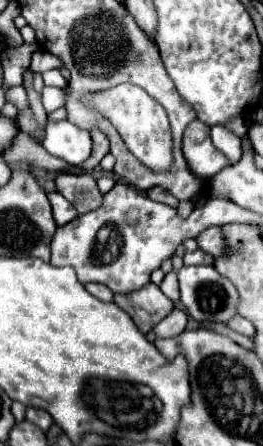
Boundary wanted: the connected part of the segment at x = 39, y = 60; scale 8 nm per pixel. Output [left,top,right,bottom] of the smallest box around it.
[31,50,63,72]

